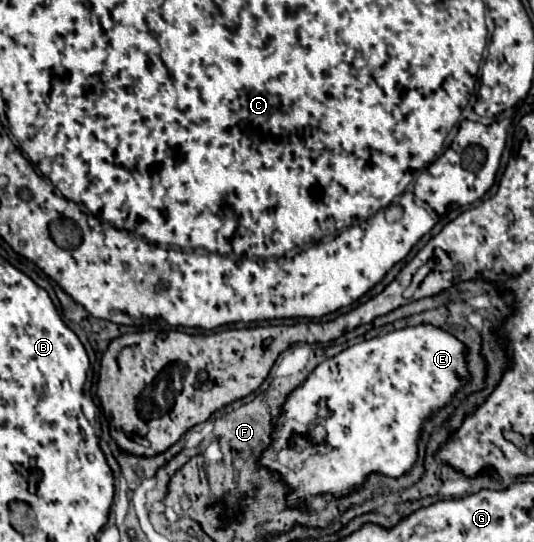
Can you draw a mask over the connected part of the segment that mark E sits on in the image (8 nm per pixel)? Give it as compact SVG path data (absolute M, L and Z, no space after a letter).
M422 323L422 325L404 327L404 329L386 333L386 335L382 335L382 337L374 337L374 339L368 339L368 341L360 341L360 343L356 343L356 345L344 349L342 353L338 353L338 355L334 355L334 357L322 361L322 363L306 377L306 381L304 381L302 385L298 385L298 387L290 393L290 397L286 397L286 401L282 403L282 413L280 413L280 417L286 415L286 417L294 417L294 419L314 419L316 413L318 413L318 409L320 409L320 405L324 405L324 407L326 407L326 415L328 415L328 417L324 419L324 441L332 447L332 453L328 453L326 457L322 457L322 461L318 461L316 477L310 477L310 475L306 475L306 473L294 473L294 471L282 467L282 465L272 457L272 451L270 451L270 449L266 449L266 453L262 453L262 457L258 457L258 467L260 467L260 469L268 469L268 471L272 471L272 473L276 473L276 475L280 477L280 481L288 487L286 507L288 507L288 509L298 509L298 511L310 511L312 499L318 497L318 495L330 495L330 497L334 497L334 499L338 499L338 493L350 495L352 491L362 489L364 483L366 483L366 479L368 479L370 475L386 475L386 477L402 477L402 475L406 475L406 473L414 467L414 463L416 463L416 457L418 457L418 439L420 439L420 435L422 435L424 421L430 417L430 413L434 413L434 411L438 411L438 409L450 405L452 397L470 381L468 363L466 363L466 353L468 353L468 347L466 347L460 339L456 339L450 331L440 329L440 327L436 327L436 325L430 325L430 323Z

